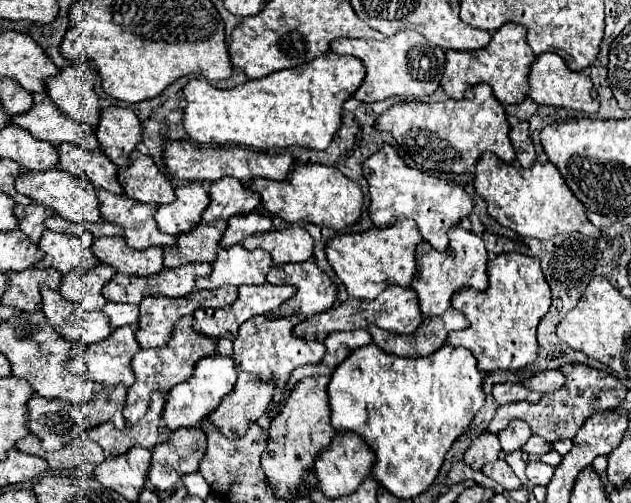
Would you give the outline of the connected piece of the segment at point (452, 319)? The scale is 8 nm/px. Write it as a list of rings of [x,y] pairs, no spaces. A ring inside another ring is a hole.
[[[449,308],[449,312],[445,312],[433,320],[423,320],[419,330],[413,334],[393,334],[393,332],[381,330],[377,326],[369,326],[369,334],[381,350],[385,350],[389,354],[405,356],[405,358],[417,358],[417,356],[433,354],[439,346],[445,344],[447,334],[451,330],[455,330],[455,328],[463,330],[467,326],[469,326],[467,318],[461,312],[457,312],[455,308]]]

